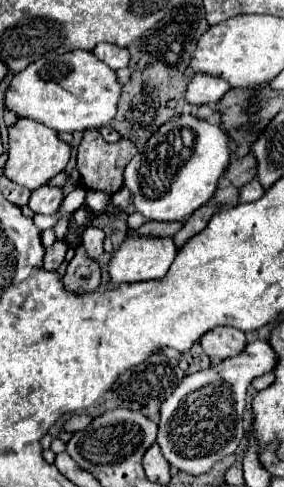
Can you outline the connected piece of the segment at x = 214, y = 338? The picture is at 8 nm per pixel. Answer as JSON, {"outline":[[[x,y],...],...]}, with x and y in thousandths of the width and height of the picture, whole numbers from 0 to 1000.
{"outline":[[[757,671],[757,680],[736,680],[715,688],[708,713],[736,729],[736,737],[806,737],[842,729],[870,708],[863,684],[827,671]]]}

